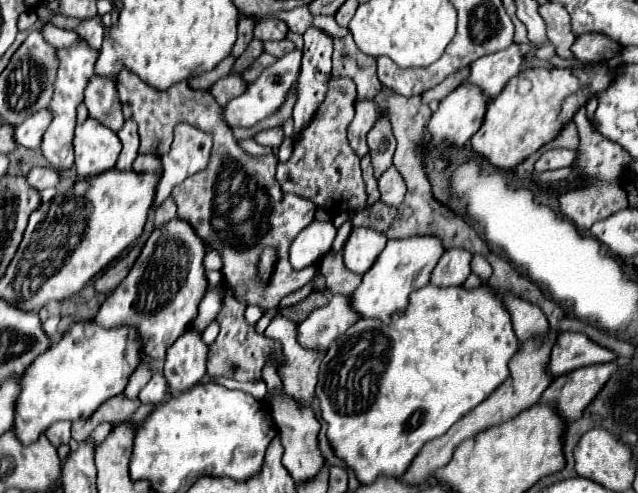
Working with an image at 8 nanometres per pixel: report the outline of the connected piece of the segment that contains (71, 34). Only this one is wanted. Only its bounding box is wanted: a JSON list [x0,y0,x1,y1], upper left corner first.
[41,25,85,47]

